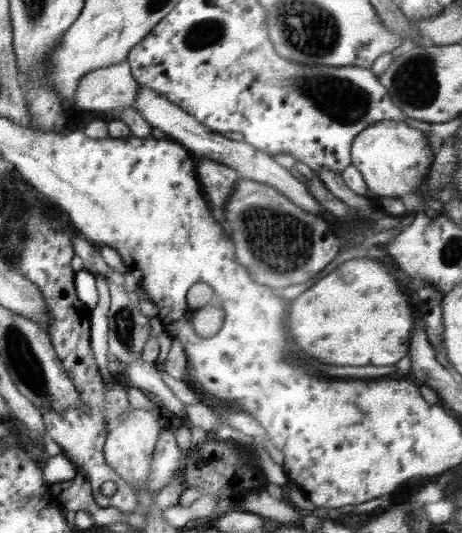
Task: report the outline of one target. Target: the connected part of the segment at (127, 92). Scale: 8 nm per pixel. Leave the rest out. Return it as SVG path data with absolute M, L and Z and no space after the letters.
M119 64L92 70L79 81L73 104L75 110L135 109L138 82L133 78L130 64Z

